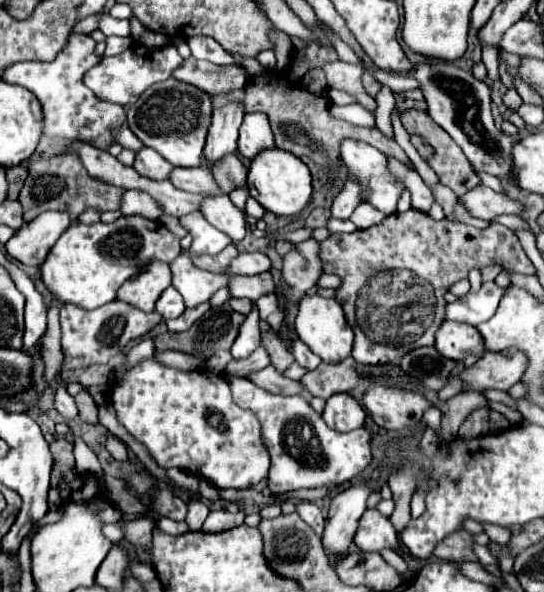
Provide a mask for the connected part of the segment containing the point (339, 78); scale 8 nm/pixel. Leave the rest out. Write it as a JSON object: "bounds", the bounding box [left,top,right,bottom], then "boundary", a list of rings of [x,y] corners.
{"bounds":[325,61,375,113],"boundary":[[[337,61],[337,65],[329,65],[329,69],[325,69],[327,77],[329,77],[329,85],[333,89],[343,89],[349,91],[353,95],[357,95],[357,103],[367,105],[367,109],[373,113],[375,111],[375,99],[369,97],[361,85],[361,75],[365,73],[361,65],[353,65],[353,63],[345,63],[345,61]]]}

